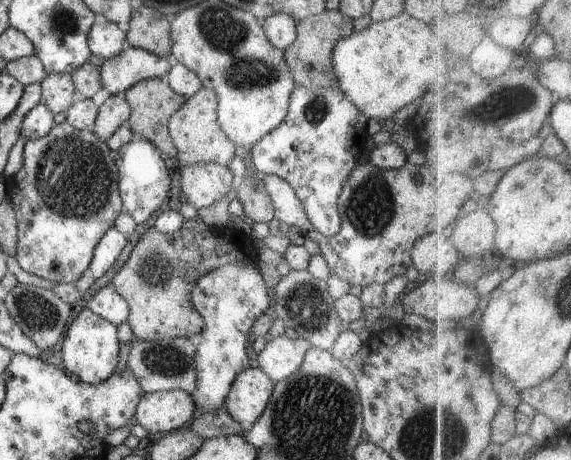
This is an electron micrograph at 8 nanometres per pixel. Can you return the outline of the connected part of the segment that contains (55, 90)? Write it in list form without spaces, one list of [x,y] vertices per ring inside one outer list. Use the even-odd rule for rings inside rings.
[[[52,72],[41,80],[41,103],[50,108],[52,114],[65,113],[78,97],[71,74]]]

